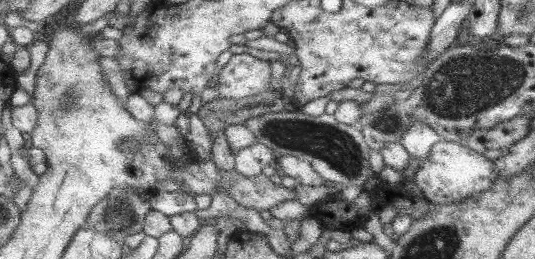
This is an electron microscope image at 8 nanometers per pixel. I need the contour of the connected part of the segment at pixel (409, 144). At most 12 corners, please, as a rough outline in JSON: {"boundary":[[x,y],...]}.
{"boundary":[[415,119],[400,142],[421,163],[442,137]]}

